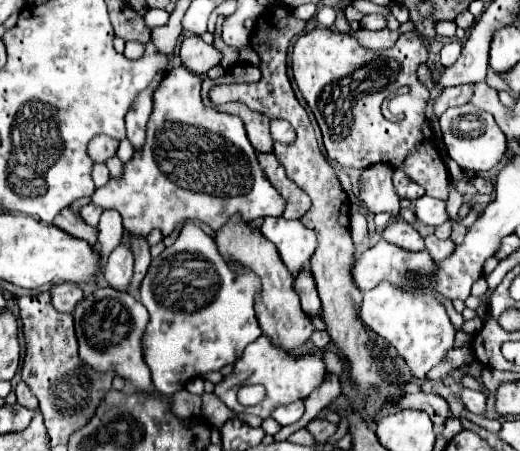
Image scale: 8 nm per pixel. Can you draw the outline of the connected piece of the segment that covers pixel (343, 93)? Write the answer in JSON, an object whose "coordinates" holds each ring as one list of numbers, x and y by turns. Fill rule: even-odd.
{"coordinates":[[315,28,293,46,293,78,315,114,323,132,327,158,343,168,369,168,373,164,389,164,405,170,405,174,421,184,429,196,447,200,449,172,431,144,431,128,423,114,429,92,417,80,417,66,427,60,427,48,417,32,399,36,391,50,367,50,351,34,329,28],[409,86,409,106,401,122,387,122,381,114,381,102,395,88]]}

